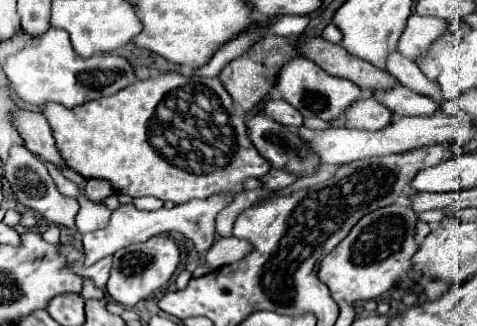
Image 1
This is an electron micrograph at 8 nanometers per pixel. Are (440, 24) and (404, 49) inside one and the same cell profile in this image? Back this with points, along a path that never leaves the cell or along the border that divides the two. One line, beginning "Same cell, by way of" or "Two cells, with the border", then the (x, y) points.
Same cell, by way of (422, 38)

